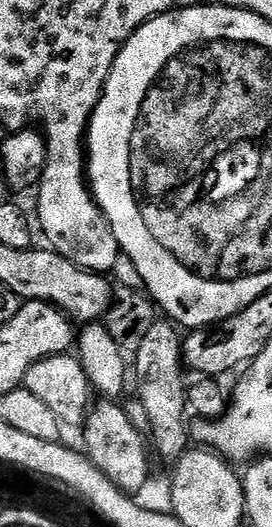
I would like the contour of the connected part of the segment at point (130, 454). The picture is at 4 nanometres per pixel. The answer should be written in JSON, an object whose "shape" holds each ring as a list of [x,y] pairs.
{"shape":[[[98,401],[90,408],[80,434],[86,442],[84,454],[92,466],[104,474],[125,493],[138,491],[150,479],[150,467],[146,461],[146,451],[142,445],[143,436],[132,427],[124,406],[114,401]]]}

